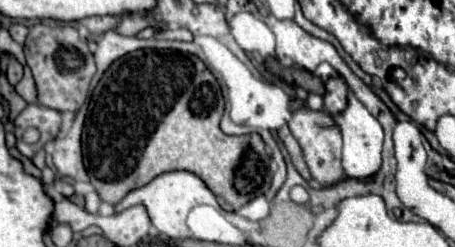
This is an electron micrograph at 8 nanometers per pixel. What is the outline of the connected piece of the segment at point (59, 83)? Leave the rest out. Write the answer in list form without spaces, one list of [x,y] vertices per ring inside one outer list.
[[[40,23],[34,25],[24,41],[24,55],[36,81],[38,105],[56,111],[72,111],[72,113],[76,113],[84,105],[90,79],[96,73],[96,65],[92,51],[84,41],[80,41],[80,35],[74,27],[70,25],[46,27]]]

